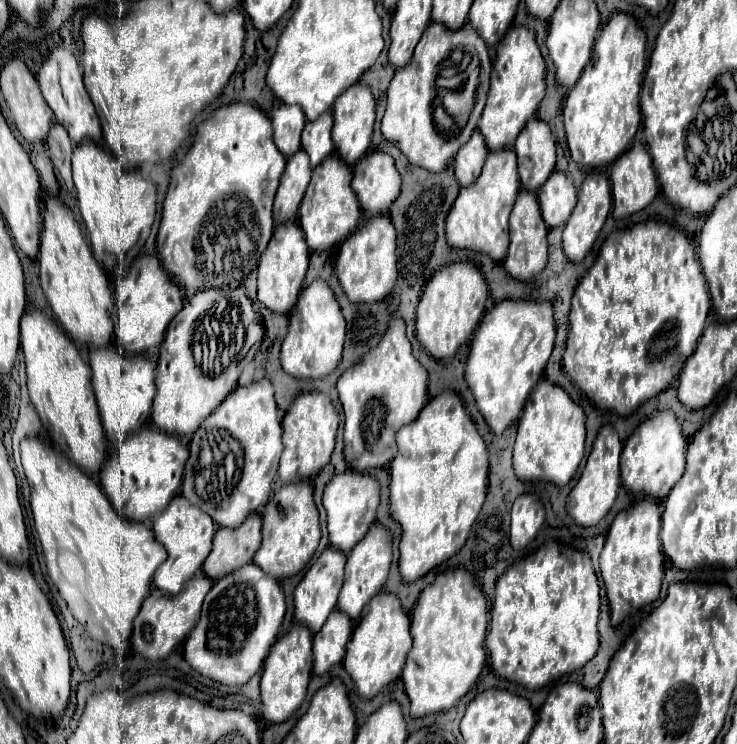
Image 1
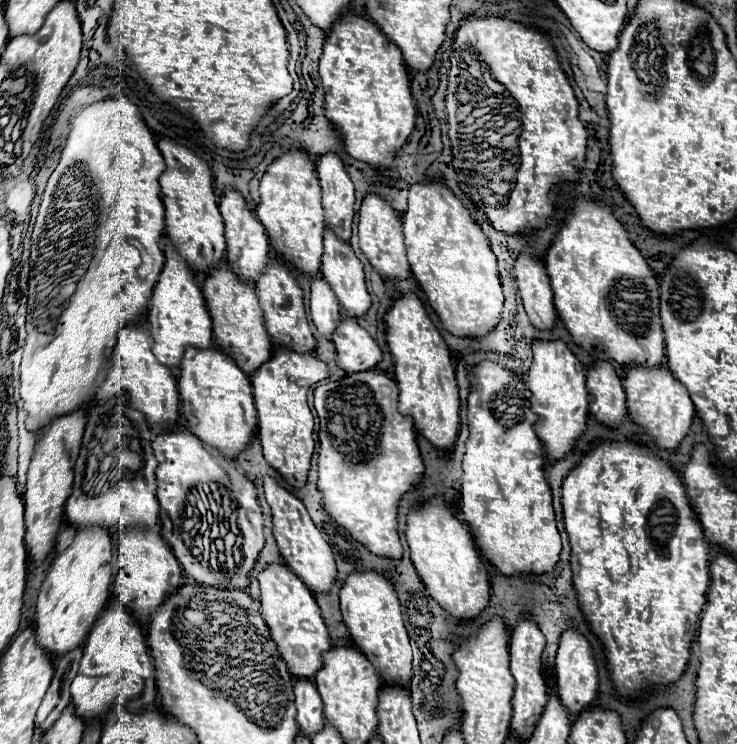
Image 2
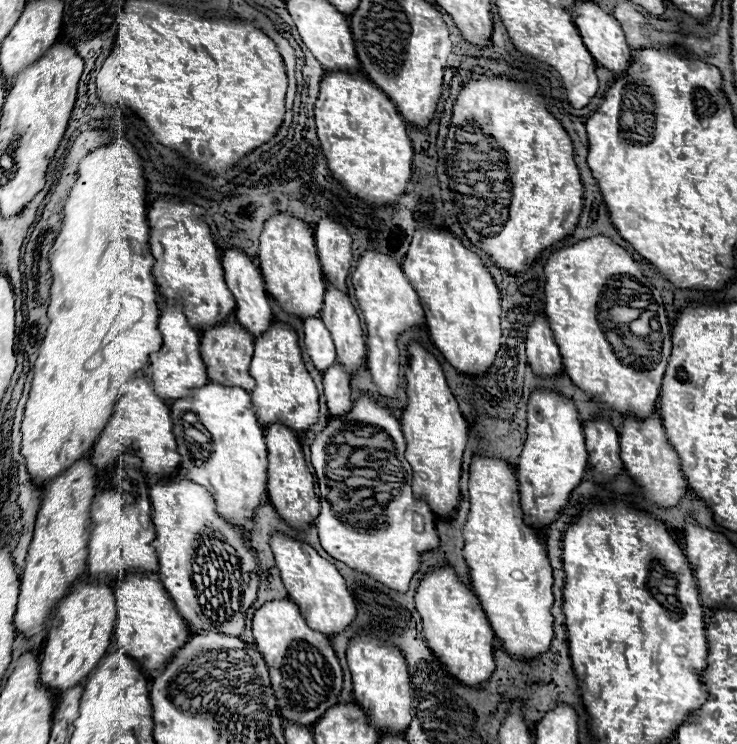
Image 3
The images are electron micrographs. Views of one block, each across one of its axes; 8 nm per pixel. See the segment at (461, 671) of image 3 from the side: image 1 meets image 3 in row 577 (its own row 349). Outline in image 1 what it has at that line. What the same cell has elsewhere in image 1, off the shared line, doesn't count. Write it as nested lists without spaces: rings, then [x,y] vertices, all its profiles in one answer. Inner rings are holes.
[[[466,260],[440,268],[424,286],[416,308],[416,338],[434,358],[452,358],[460,344],[468,342],[486,310],[488,286],[482,272]]]

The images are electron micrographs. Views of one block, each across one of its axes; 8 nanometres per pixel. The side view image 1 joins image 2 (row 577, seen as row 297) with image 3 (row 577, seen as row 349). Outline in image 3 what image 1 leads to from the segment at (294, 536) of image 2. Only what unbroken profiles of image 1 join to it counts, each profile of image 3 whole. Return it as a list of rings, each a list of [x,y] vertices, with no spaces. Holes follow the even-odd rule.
[[[274,532],[270,536],[270,548],[276,556],[276,566],[288,590],[288,596],[300,606],[300,612],[306,618],[308,626],[318,632],[324,632],[326,636],[342,632],[354,620],[356,606],[336,566],[324,560],[310,544],[284,536],[282,532]]]

